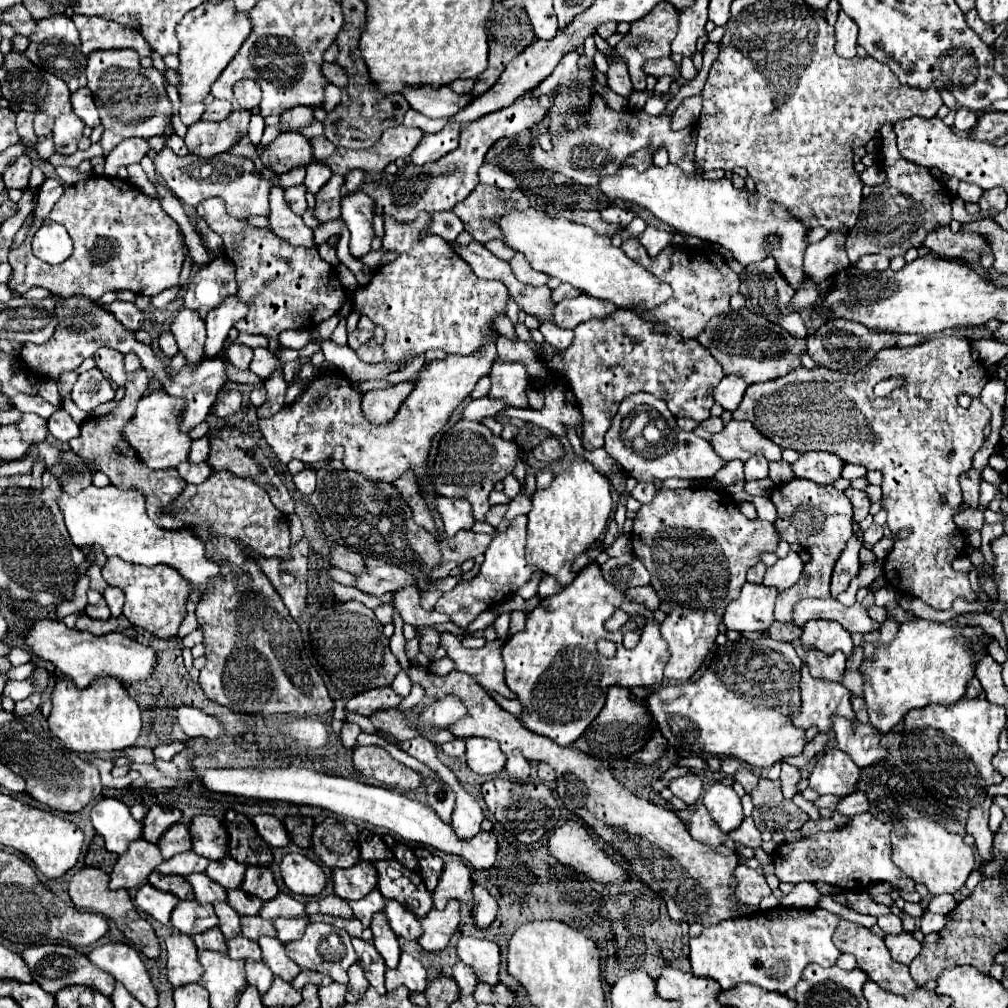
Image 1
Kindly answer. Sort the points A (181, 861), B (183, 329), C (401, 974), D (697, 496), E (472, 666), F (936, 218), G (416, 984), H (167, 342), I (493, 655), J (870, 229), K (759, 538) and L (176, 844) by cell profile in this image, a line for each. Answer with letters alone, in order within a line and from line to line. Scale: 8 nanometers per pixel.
A
B
C G
D K
E I
F J
H
L

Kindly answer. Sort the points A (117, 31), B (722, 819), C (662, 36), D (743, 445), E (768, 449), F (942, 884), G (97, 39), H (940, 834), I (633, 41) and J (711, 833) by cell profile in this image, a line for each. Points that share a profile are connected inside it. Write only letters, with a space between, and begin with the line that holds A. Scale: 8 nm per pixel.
A G
B
C I
D E
F H
J

